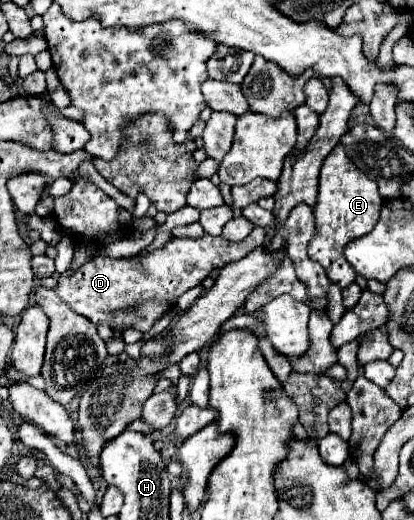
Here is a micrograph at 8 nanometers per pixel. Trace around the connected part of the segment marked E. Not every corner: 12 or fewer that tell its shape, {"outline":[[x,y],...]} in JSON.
{"outline":[[338,143],[320,169],[308,255],[340,287],[348,241],[370,233],[384,199]]}

